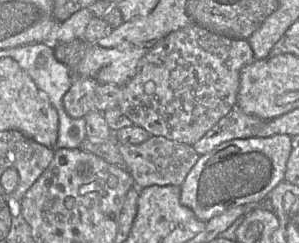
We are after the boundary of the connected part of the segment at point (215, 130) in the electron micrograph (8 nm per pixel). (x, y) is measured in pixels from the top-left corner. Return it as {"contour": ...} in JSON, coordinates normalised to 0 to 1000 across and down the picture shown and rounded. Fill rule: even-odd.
{"contour":[[[789,428],[776,453],[642,601],[672,642],[776,572],[856,564],[886,498],[816,465]]]}

